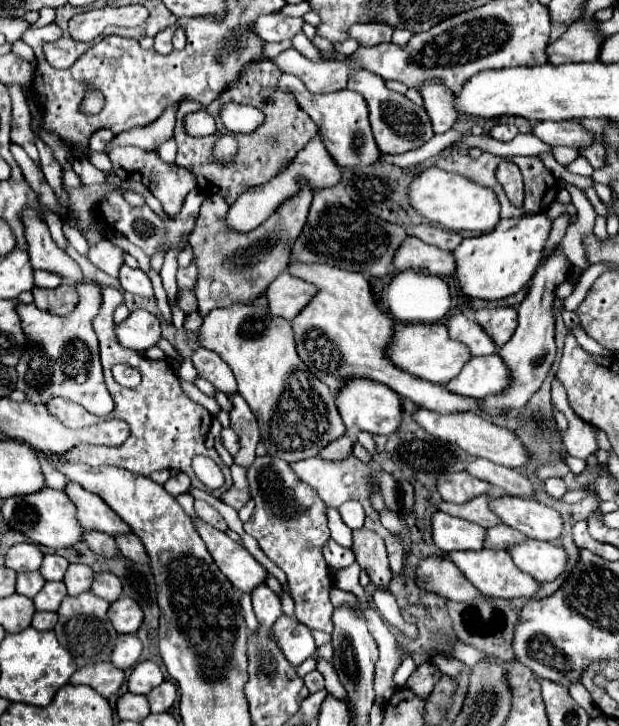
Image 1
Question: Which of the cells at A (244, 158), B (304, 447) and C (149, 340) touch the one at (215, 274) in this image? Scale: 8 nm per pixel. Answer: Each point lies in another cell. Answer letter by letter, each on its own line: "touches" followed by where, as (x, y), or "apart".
A: touches (220, 197)
B: touches (232, 304)
C: apart

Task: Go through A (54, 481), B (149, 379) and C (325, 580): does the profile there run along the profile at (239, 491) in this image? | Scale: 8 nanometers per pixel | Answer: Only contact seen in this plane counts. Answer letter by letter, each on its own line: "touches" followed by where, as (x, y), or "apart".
A: apart
B: touches (232, 482)
C: touches (248, 485)

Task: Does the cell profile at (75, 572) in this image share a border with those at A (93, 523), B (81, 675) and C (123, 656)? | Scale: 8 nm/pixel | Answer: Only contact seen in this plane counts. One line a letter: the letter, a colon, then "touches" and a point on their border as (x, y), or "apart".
A: apart
B: apart
C: apart

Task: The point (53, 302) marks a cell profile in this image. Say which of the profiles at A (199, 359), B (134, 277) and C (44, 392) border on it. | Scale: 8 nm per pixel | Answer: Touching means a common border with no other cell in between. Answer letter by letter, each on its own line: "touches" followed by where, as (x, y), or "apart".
A: apart
B: apart
C: touches (57, 313)

